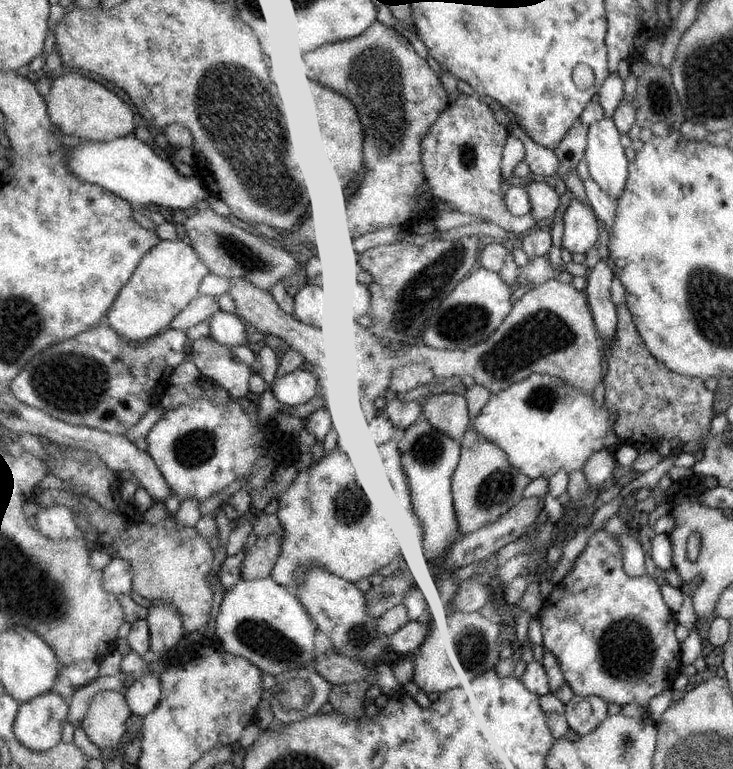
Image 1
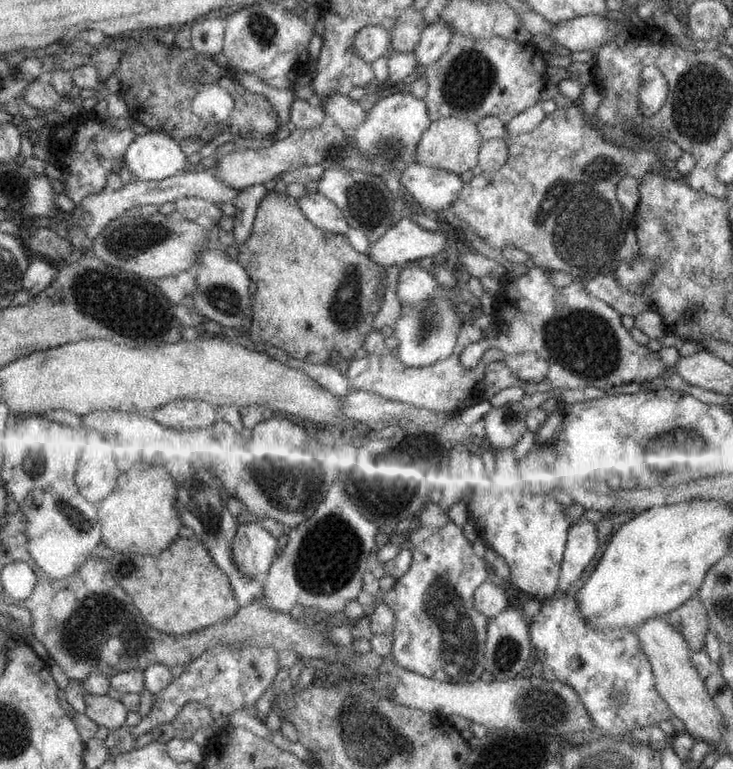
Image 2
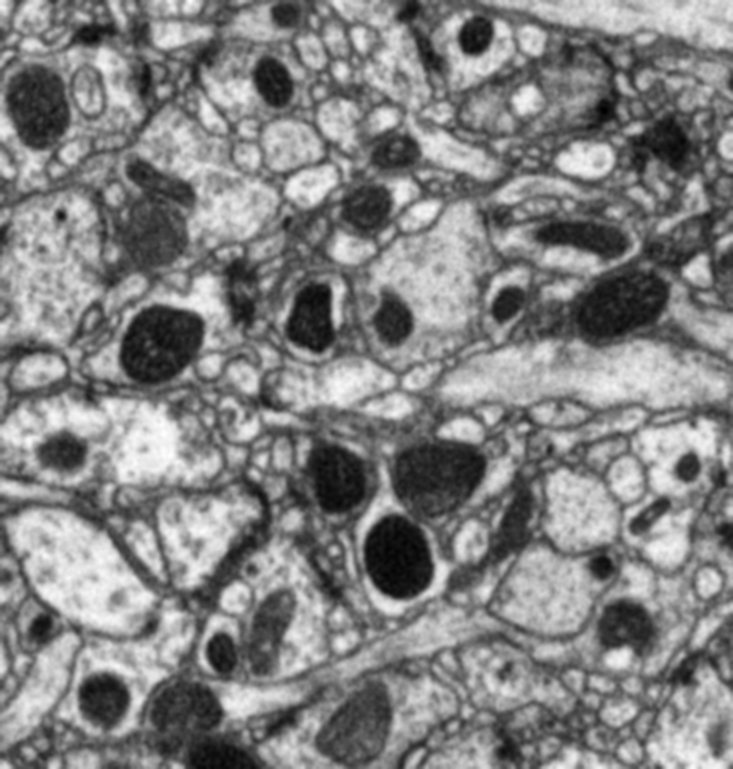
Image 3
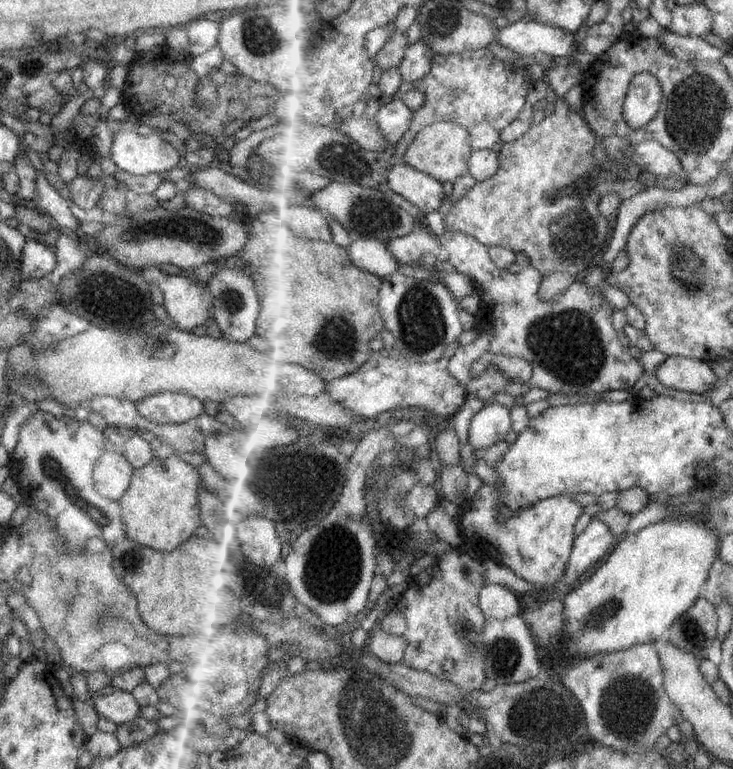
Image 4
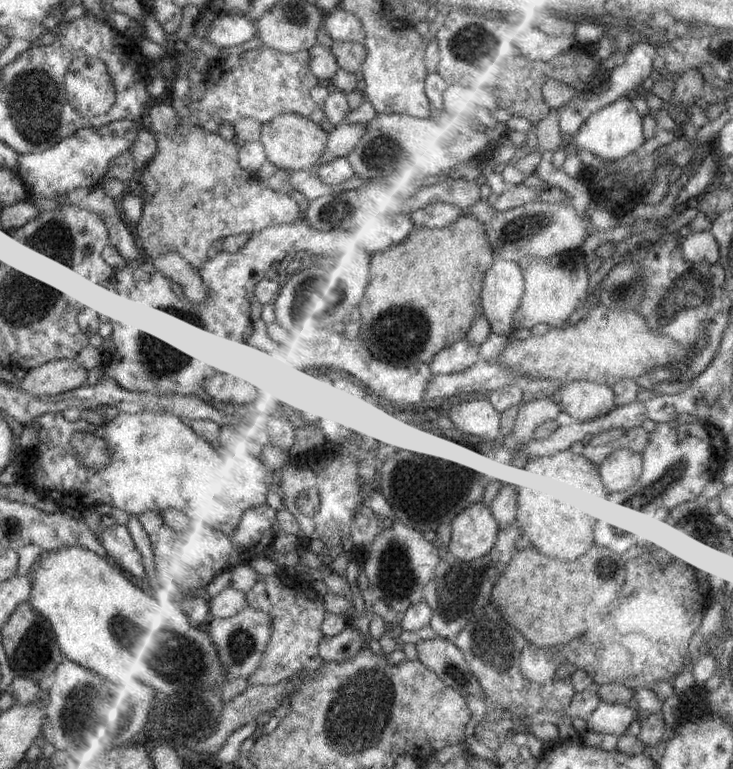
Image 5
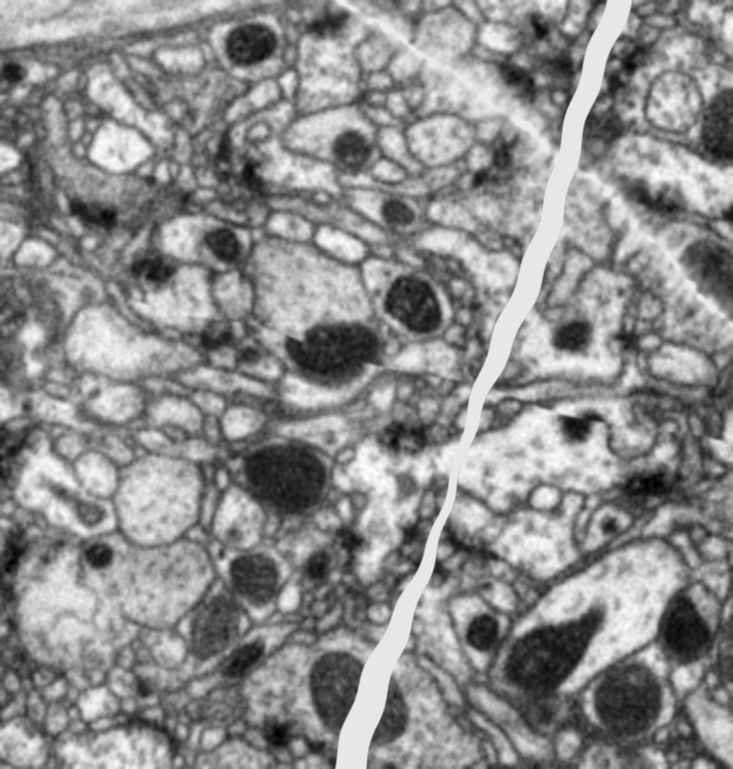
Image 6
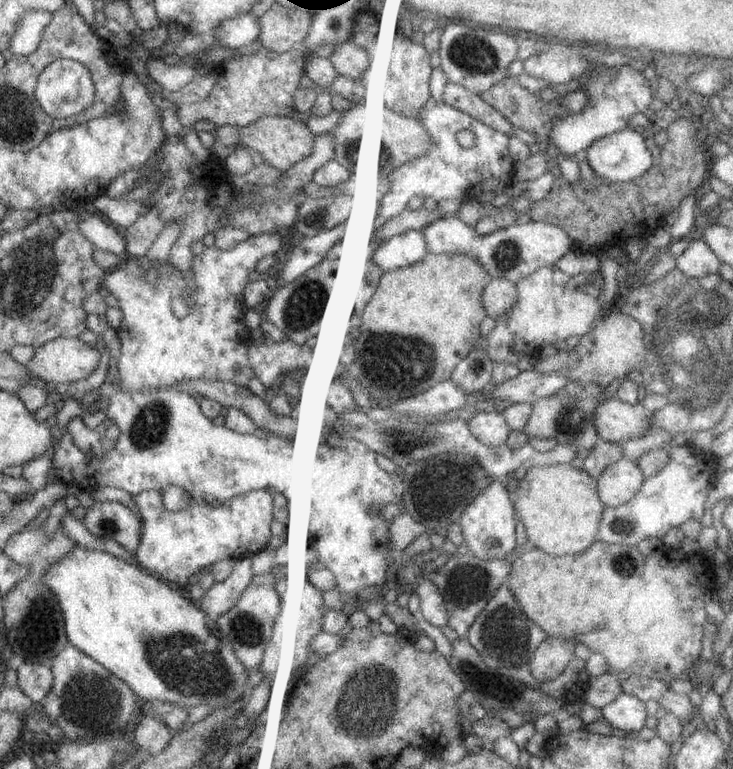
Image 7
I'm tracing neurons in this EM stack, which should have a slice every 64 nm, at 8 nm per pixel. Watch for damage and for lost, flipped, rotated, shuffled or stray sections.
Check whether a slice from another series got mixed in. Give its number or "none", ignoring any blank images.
1

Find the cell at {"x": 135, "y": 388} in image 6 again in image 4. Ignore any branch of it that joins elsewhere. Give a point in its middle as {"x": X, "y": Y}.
{"x": 164, "y": 409}

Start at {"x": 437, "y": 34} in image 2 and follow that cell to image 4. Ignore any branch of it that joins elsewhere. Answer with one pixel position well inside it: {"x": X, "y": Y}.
{"x": 415, "y": 58}

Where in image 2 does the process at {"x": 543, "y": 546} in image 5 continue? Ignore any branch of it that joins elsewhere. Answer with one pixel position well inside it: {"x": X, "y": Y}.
{"x": 139, "y": 516}

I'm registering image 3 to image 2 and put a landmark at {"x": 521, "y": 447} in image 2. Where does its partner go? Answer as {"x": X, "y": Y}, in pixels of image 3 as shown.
{"x": 218, "y": 447}

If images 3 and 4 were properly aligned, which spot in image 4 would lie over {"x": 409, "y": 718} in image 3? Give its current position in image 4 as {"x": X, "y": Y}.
{"x": 322, "y": 723}

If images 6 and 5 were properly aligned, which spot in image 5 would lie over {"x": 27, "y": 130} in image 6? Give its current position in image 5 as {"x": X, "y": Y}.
{"x": 709, "y": 112}

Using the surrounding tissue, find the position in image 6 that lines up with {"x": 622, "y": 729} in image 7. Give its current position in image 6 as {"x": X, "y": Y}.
{"x": 100, "y": 719}

